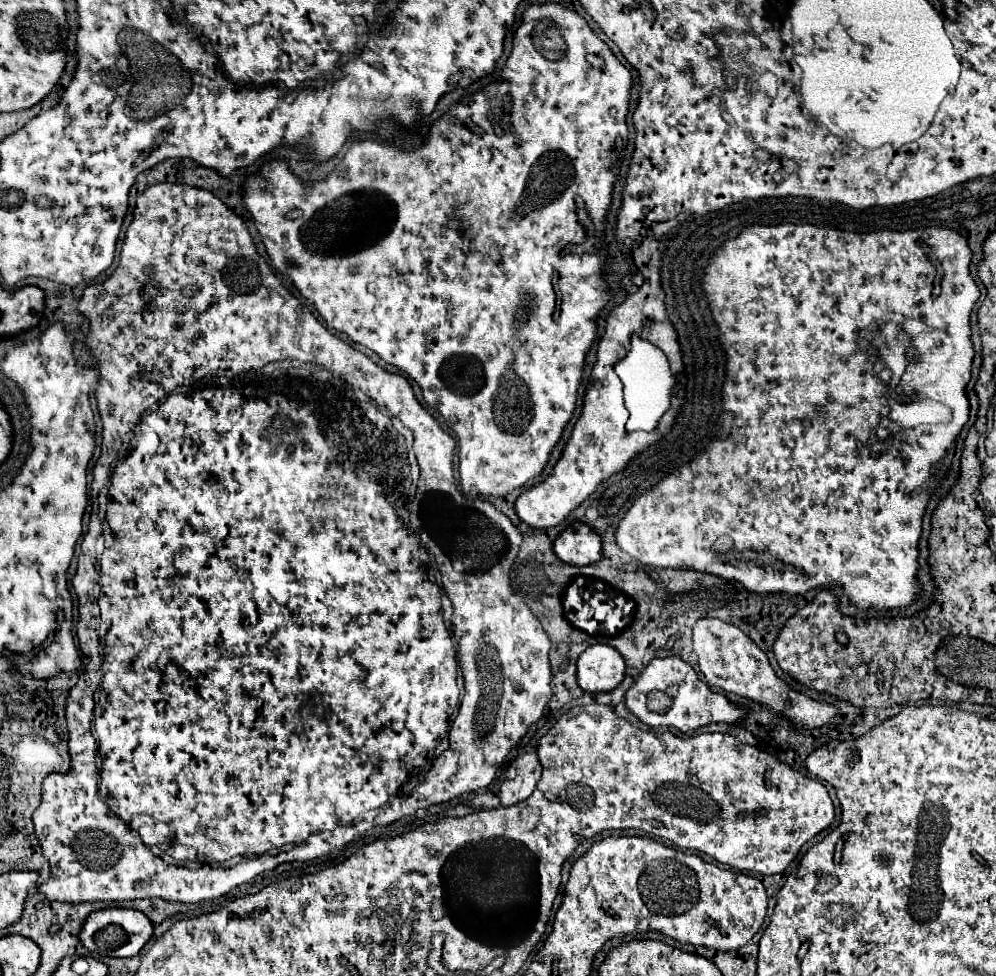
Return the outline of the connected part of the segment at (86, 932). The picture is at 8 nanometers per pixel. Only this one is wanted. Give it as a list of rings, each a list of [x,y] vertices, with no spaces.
[[[101,909],[93,911],[85,925],[81,927],[81,945],[89,953],[97,953],[103,957],[133,957],[141,951],[141,947],[151,939],[153,923],[135,909]]]

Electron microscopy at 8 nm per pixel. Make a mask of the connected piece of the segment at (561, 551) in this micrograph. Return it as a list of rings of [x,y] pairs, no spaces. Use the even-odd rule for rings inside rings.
[[[573,521],[553,541],[553,553],[567,565],[591,565],[601,559],[601,537],[589,525]]]

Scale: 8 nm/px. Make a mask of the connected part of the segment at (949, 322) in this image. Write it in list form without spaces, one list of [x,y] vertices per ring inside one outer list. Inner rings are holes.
[[[781,223],[781,225],[751,225],[751,227],[745,227],[743,231],[741,231],[741,235],[737,235],[735,239],[729,239],[729,241],[725,241],[721,247],[717,247],[715,251],[713,251],[713,255],[711,255],[711,261],[705,265],[705,269],[703,269],[703,277],[701,277],[701,289],[703,289],[703,293],[705,293],[705,297],[707,297],[707,301],[709,301],[709,309],[711,309],[711,317],[713,317],[713,321],[715,321],[715,327],[719,329],[719,335],[717,335],[717,339],[719,339],[719,343],[721,343],[721,347],[723,347],[723,351],[725,351],[725,355],[727,355],[727,371],[725,371],[725,385],[723,385],[723,397],[721,397],[721,403],[723,403],[723,409],[727,409],[727,411],[731,411],[733,413],[733,429],[731,429],[731,435],[729,435],[729,439],[723,439],[723,441],[711,441],[707,447],[705,447],[705,451],[703,453],[699,453],[695,459],[691,459],[691,463],[687,463],[687,465],[681,465],[681,467],[677,467],[677,469],[673,469],[671,473],[667,473],[659,483],[655,483],[651,489],[647,489],[645,493],[641,493],[639,497],[635,497],[635,501],[633,501],[633,505],[629,507],[629,511],[625,513],[625,517],[619,521],[619,525],[617,525],[617,529],[615,529],[615,541],[617,541],[617,545],[621,547],[621,551],[625,551],[625,553],[629,553],[633,559],[637,559],[641,565],[647,565],[647,567],[663,567],[663,569],[691,569],[691,571],[701,571],[701,573],[711,573],[711,575],[717,575],[717,577],[721,577],[721,579],[727,579],[727,581],[739,581],[749,593],[755,593],[755,595],[759,595],[759,597],[767,597],[767,595],[775,595],[775,593],[783,593],[783,595],[803,595],[803,593],[807,593],[811,587],[821,587],[821,585],[825,585],[825,581],[829,583],[829,581],[833,581],[833,583],[839,583],[841,587],[843,587],[843,591],[845,591],[845,595],[847,595],[847,599],[849,599],[849,603],[851,605],[855,605],[857,609],[863,609],[863,611],[869,611],[869,609],[877,609],[877,611],[887,611],[887,609],[905,609],[905,607],[909,607],[919,595],[921,595],[921,585],[919,585],[919,581],[917,581],[917,569],[919,569],[919,563],[917,563],[917,557],[919,557],[919,537],[921,537],[922,532],[922,521],[923,516],[929,502],[930,494],[928,492],[922,492],[920,494],[916,494],[915,490],[920,488],[923,483],[930,482],[933,477],[931,474],[931,470],[935,463],[938,463],[942,458],[945,457],[947,449],[952,447],[955,444],[955,439],[961,431],[957,431],[957,429],[961,429],[965,423],[967,423],[967,419],[969,419],[969,399],[967,399],[967,391],[965,391],[965,387],[967,387],[967,383],[969,383],[969,379],[971,379],[971,363],[973,363],[973,355],[975,355],[975,351],[973,351],[973,343],[971,343],[971,325],[969,325],[969,315],[971,315],[971,309],[973,309],[973,303],[979,299],[979,287],[975,285],[975,281],[971,279],[971,273],[969,273],[969,263],[971,263],[971,257],[973,257],[973,251],[969,249],[969,245],[967,245],[967,239],[963,237],[963,235],[959,235],[957,231],[953,231],[953,229],[947,229],[947,227],[927,227],[927,229],[913,229],[913,231],[873,231],[873,233],[851,233],[851,231],[841,231],[841,229],[833,229],[833,227],[817,227],[817,225],[793,225],[793,223]],[[883,315],[885,315],[885,321],[889,319],[889,325],[891,325],[891,335],[889,337],[861,337],[861,341],[857,341],[857,337],[861,335],[861,331],[863,329],[867,329],[871,323],[877,323],[877,321],[881,321],[883,319]],[[903,319],[919,319],[919,321],[923,321],[923,323],[927,323],[933,331],[927,331],[927,333],[921,333],[921,335],[917,335],[915,339],[907,339],[909,341],[909,349],[913,349],[913,353],[915,353],[915,357],[911,359],[911,363],[907,365],[907,369],[905,369],[905,373],[903,373],[903,381],[905,381],[905,391],[903,393],[857,393],[859,391],[859,379],[855,379],[855,375],[859,375],[859,373],[853,373],[855,371],[855,349],[883,349],[883,341],[901,341],[903,339]],[[853,341],[857,341],[857,345],[855,345],[855,349],[849,349],[847,353],[839,353],[841,349],[845,349],[845,345],[853,345]],[[825,351],[829,353],[827,357],[829,357],[829,365],[835,369],[835,373],[839,373],[839,375],[831,375],[831,367],[829,367],[829,375],[825,375]],[[795,381],[801,381],[801,385],[803,387],[807,387],[811,393],[815,393],[815,397],[813,397],[813,405],[819,405],[819,407],[823,407],[825,409],[825,417],[829,419],[829,427],[835,431],[833,433],[833,441],[837,441],[839,443],[839,447],[841,449],[851,449],[851,447],[855,447],[853,451],[835,451],[833,447],[831,447],[831,431],[829,431],[829,427],[827,427],[827,423],[825,423],[825,419],[821,419],[821,417],[811,417],[811,427],[805,427],[803,425],[803,409],[797,409],[795,407],[795,393],[793,393],[793,387],[795,387]],[[889,397],[893,397],[893,399],[897,399],[899,403],[905,403],[905,401],[913,401],[913,399],[937,399],[937,401],[941,401],[941,403],[945,403],[947,407],[951,407],[951,411],[953,411],[953,417],[951,417],[951,421],[949,423],[941,423],[941,424],[926,424],[917,427],[917,429],[907,429],[907,431],[903,431],[903,433],[899,433],[895,439],[893,439],[893,445],[889,447],[889,451],[887,453],[881,453],[881,445],[869,445],[869,439],[871,439],[871,429],[877,429],[877,425],[881,423],[881,419],[883,417],[889,417]],[[745,551],[749,551],[749,553],[757,553],[759,557],[759,561],[763,561],[763,555],[769,555],[771,559],[771,563],[775,565],[779,565],[779,569],[773,569],[773,567],[759,567],[759,563],[757,561],[735,561],[733,559],[733,555],[735,553],[745,553]]]

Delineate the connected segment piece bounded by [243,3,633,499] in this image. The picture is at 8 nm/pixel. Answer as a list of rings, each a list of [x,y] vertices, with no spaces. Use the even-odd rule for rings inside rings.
[[[555,3],[531,5],[531,7],[525,11],[525,15],[523,15],[521,27],[515,31],[515,37],[513,37],[513,51],[511,51],[511,55],[509,55],[509,59],[507,59],[507,63],[505,63],[505,69],[503,69],[503,81],[509,83],[507,95],[511,97],[509,121],[503,123],[503,119],[499,119],[499,121],[497,121],[497,119],[489,119],[489,105],[487,105],[487,101],[485,101],[487,97],[481,97],[481,99],[469,101],[467,105],[463,105],[463,103],[453,105],[453,107],[441,117],[441,121],[437,121],[437,123],[431,127],[427,143],[423,143],[423,145],[419,145],[419,147],[415,147],[415,149],[411,149],[411,151],[403,151],[403,149],[395,147],[393,143],[379,143],[379,141],[373,141],[373,139],[363,139],[363,141],[355,141],[355,143],[353,143],[353,147],[349,149],[349,153],[345,155],[345,159],[335,167],[335,171],[333,171],[325,181],[305,185],[301,179],[297,179],[297,177],[289,171],[289,167],[287,167],[285,161],[271,161],[269,165],[265,165],[265,167],[261,169],[261,175],[249,177],[247,183],[245,183],[243,201],[245,201],[247,209],[251,211],[251,215],[253,215],[253,219],[255,219],[255,227],[257,227],[257,231],[259,231],[261,237],[263,237],[265,251],[267,251],[267,255],[271,257],[275,269],[277,269],[279,273],[285,273],[285,275],[293,281],[293,285],[299,289],[299,293],[315,305],[317,313],[325,319],[325,323],[327,323],[329,329],[335,329],[335,331],[339,331],[339,333],[345,333],[353,343],[359,343],[359,345],[363,345],[363,347],[369,347],[369,349],[375,351],[385,363],[395,365],[397,369],[405,371],[405,373],[421,387],[423,399],[425,399],[431,407],[435,407],[446,421],[455,423],[451,429],[453,429],[454,434],[457,435],[457,441],[459,441],[458,445],[455,437],[453,438],[456,443],[455,449],[457,449],[457,457],[459,447],[458,466],[459,469],[461,469],[461,477],[456,477],[454,475],[455,484],[457,487],[461,486],[459,491],[465,493],[465,495],[471,497],[471,499],[475,499],[475,497],[487,497],[487,495],[505,495],[505,493],[509,493],[509,491],[513,491],[513,489],[523,487],[527,481],[535,479],[537,475],[541,475],[541,471],[545,469],[545,465],[547,465],[547,461],[549,461],[549,455],[551,455],[553,447],[555,447],[557,441],[561,439],[563,427],[567,425],[567,421],[571,419],[571,415],[573,415],[573,411],[575,411],[575,395],[577,395],[577,389],[579,389],[579,383],[581,383],[581,375],[583,375],[585,351],[591,347],[591,343],[593,343],[593,339],[595,339],[597,315],[599,315],[599,311],[603,309],[603,305],[609,301],[611,295],[605,291],[605,279],[601,277],[601,269],[603,269],[603,263],[605,263],[605,257],[603,257],[603,255],[595,255],[595,257],[593,257],[591,253],[576,254],[564,250],[567,249],[569,243],[571,243],[571,245],[579,245],[579,243],[585,241],[585,231],[583,231],[583,227],[579,225],[577,213],[575,213],[575,199],[577,199],[577,197],[581,197],[583,203],[589,205],[587,209],[591,209],[591,205],[595,205],[595,209],[589,211],[591,215],[597,213],[597,217],[603,219],[603,215],[607,213],[607,205],[609,205],[609,201],[611,201],[611,189],[613,189],[613,181],[615,181],[615,175],[613,175],[613,171],[611,171],[611,167],[615,167],[615,153],[613,153],[613,147],[615,147],[617,141],[627,141],[627,135],[629,135],[627,125],[625,125],[625,115],[627,115],[627,107],[629,107],[631,79],[633,79],[633,77],[631,77],[631,71],[629,71],[627,67],[623,67],[623,65],[617,61],[617,57],[609,51],[609,47],[589,29],[587,21],[585,21],[583,17],[579,17],[579,13],[577,13],[575,9],[571,9],[571,7],[561,7],[561,5],[555,5]],[[589,53],[595,53],[595,55],[599,55],[599,57],[609,57],[609,65],[603,67],[603,69],[593,69],[593,67],[587,63],[587,59],[585,59]],[[449,219],[457,219],[457,221],[461,223],[461,229],[451,229],[449,223],[447,223]],[[553,271],[557,271],[560,275],[558,284],[560,288],[559,291],[561,291],[561,303],[557,303],[557,295],[555,295],[555,291],[553,291],[553,281],[551,281],[551,279],[553,279]]]

